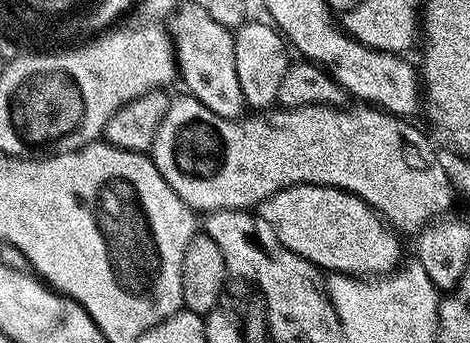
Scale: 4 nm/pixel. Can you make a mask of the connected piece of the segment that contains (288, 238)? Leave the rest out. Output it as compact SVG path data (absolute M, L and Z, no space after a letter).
M310 183L285 187L259 204L259 217L273 230L274 240L280 246L291 249L291 253L299 253L299 257L311 261L325 273L358 277L388 275L390 271L398 270L403 259L400 243L402 240L398 232L394 231L381 216L376 215L362 199L343 189L320 187Z

